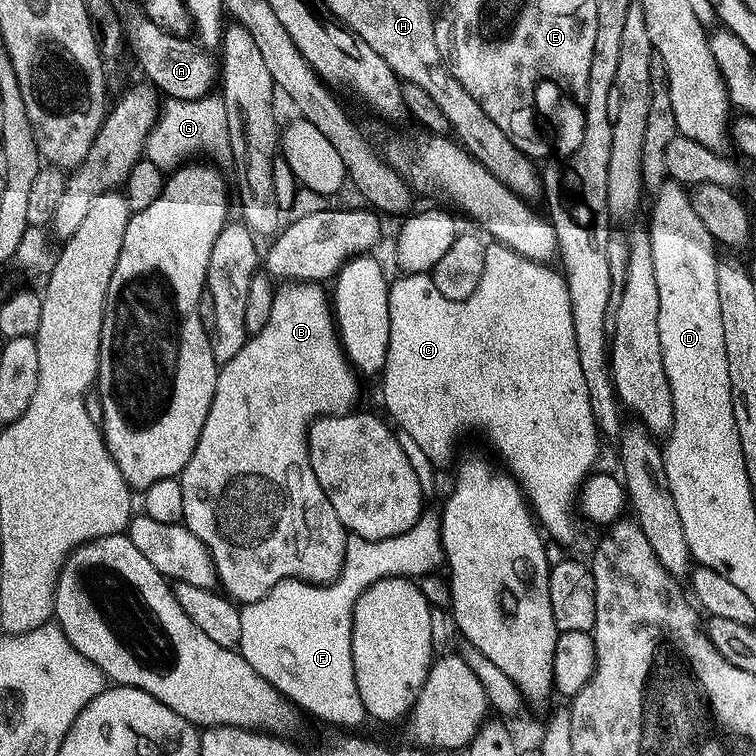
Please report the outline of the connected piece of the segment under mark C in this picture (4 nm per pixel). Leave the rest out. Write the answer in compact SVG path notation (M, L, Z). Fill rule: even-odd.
M489 243L485 250L485 266L481 281L478 282L477 289L464 301L452 301L450 298L443 297L427 272L397 275L397 280L395 277L388 285L390 342L386 350L384 370L379 380L381 379L380 392L384 395L384 408L388 411L387 419L399 431L410 434L410 438L418 442L418 447L425 452L426 458L430 458L433 466L440 466L451 458L452 447L455 446L456 439L467 428L477 428L478 431L485 432L489 442L500 451L500 456L504 459L503 467L511 472L513 478L519 482L520 489L527 496L529 505L534 509L539 527L549 537L552 535L558 543L568 544L576 532L576 520L572 517L572 508L574 512L574 505L577 503L580 489L584 487L584 481L597 467L596 455L600 452L602 440L596 430L594 414L590 410L590 394L586 390L586 378L582 378L582 365L578 363L578 345L574 342L574 318L570 306L568 283L564 281L559 271L554 272L550 268L552 267L518 255L517 252L504 247L503 244Z

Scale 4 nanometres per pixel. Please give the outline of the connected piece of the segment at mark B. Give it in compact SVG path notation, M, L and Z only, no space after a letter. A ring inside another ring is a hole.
M288 282L276 288L274 306L270 306L270 318L266 321L266 326L251 333L242 350L238 350L238 354L234 354L230 362L219 365L214 398L210 402L210 414L206 414L206 422L202 426L202 434L198 438L198 446L194 446L190 462L186 462L184 471L178 477L182 486L184 507L182 523L203 542L211 554L219 587L241 605L258 602L279 580L307 580L309 584L328 584L338 578L344 565L349 533L338 514L334 514L334 506L330 506L322 486L318 486L318 478L314 478L314 470L308 457L308 428L319 416L341 416L344 412L353 411L357 407L356 399L360 396L361 381L356 369L344 355L344 347L340 345L329 293L320 288L323 287L316 282Z

